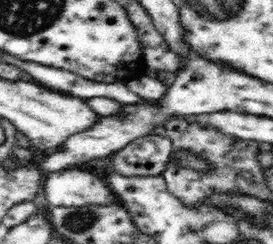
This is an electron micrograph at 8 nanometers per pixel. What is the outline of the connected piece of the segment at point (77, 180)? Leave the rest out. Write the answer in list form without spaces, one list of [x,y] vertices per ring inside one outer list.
[[[82,168],[50,172],[44,181],[43,191],[49,203],[58,207],[70,205],[117,205],[120,203],[103,179]]]

